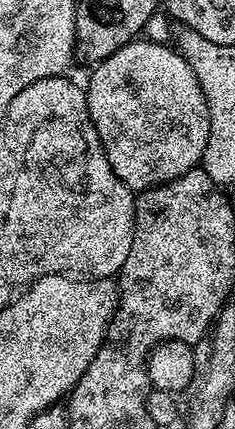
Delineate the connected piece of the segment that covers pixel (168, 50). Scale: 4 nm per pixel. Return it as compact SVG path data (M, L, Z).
M134 40L128 42L126 46L119 48L102 62L96 63L92 67L93 75L90 76L89 86L87 85L85 90L89 115L99 132L99 140L103 144L107 160L111 164L115 176L119 176L119 180L123 180L129 185L130 190L134 192L149 190L152 186L161 186L164 182L170 182L179 176L183 176L188 170L198 169L201 166L201 157L207 148L207 140L209 139L209 109L207 108L207 100L203 96L203 88L199 88L199 80L195 80L195 72L191 72L191 64L187 64L185 57L177 53L172 45L164 46L161 42L141 41Z

